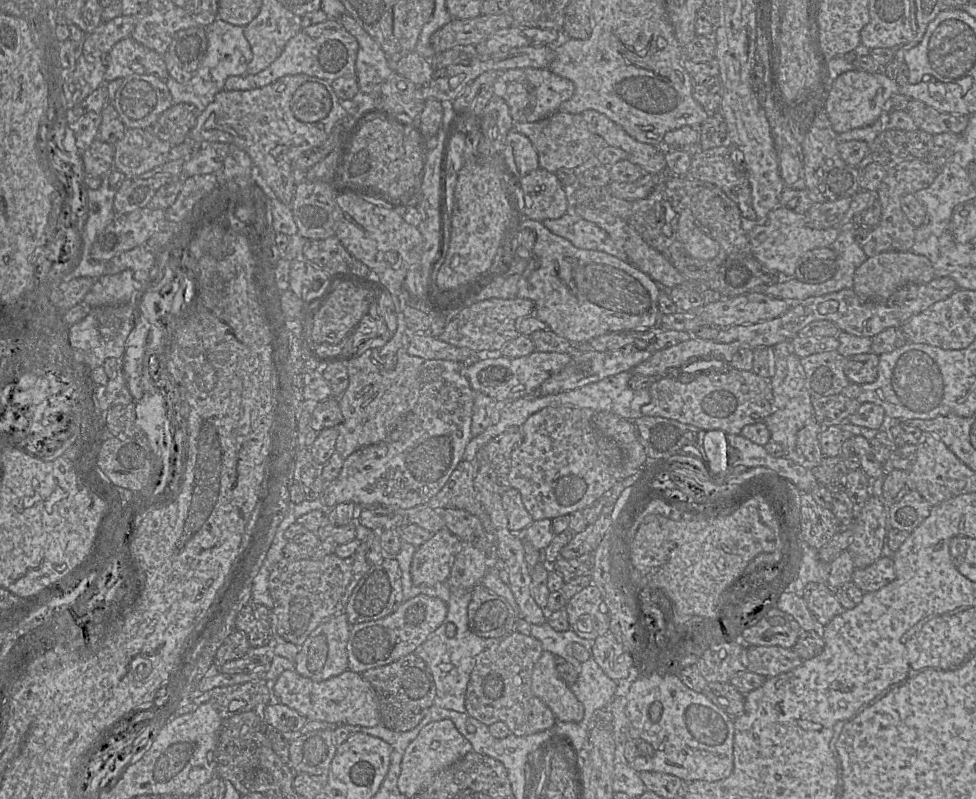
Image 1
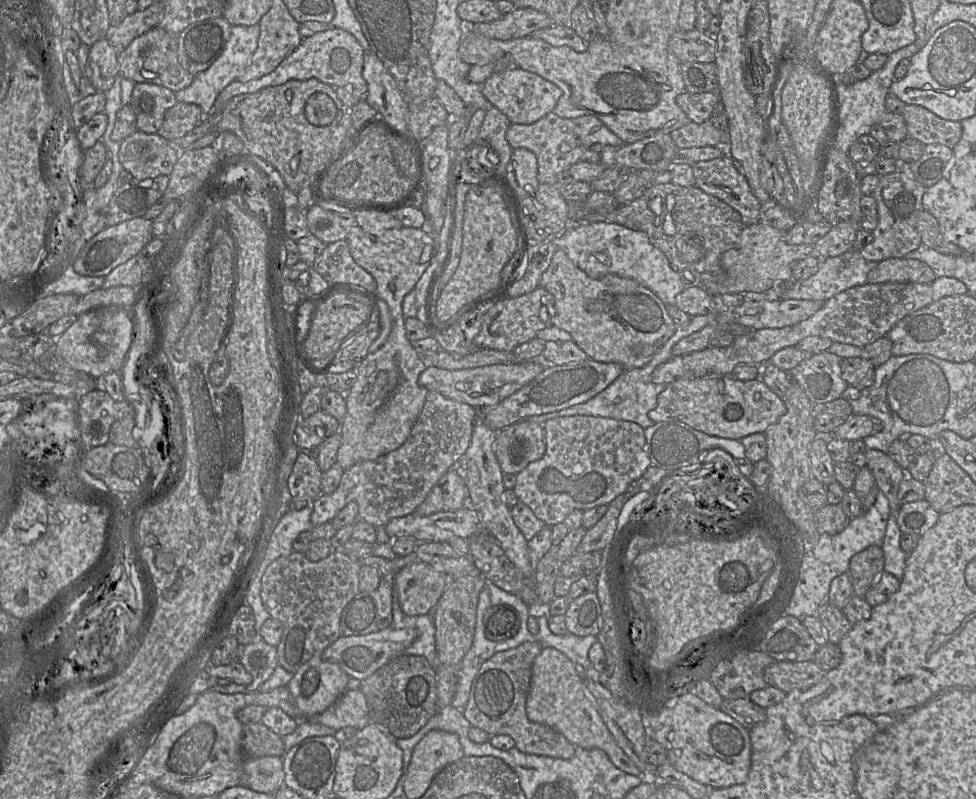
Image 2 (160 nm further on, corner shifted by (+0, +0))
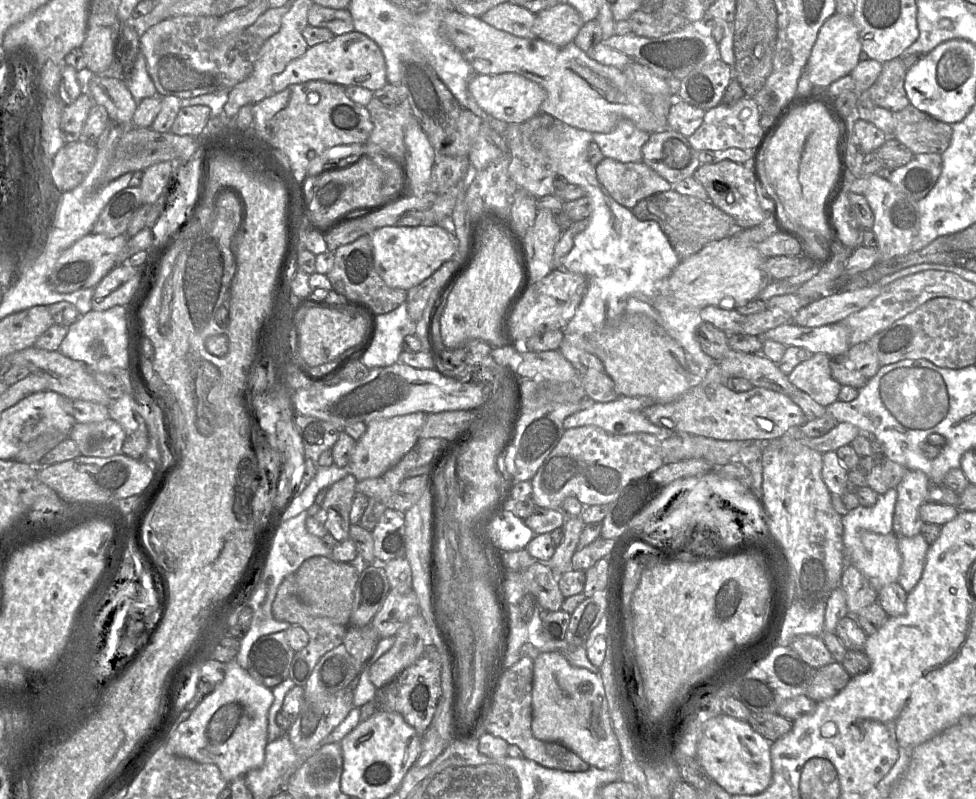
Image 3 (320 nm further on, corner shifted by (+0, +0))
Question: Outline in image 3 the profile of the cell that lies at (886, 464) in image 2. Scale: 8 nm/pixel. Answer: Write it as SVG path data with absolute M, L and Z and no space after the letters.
M907 470L896 486L897 501L893 516L893 533L896 536L912 537L920 533L924 522L919 508L927 502L930 483L923 471Z

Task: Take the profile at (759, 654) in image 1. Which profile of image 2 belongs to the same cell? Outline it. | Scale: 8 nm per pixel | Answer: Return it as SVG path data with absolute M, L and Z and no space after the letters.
M813 660L804 662L776 661L765 668L768 685L789 693L792 690L806 690L822 680L824 671Z

